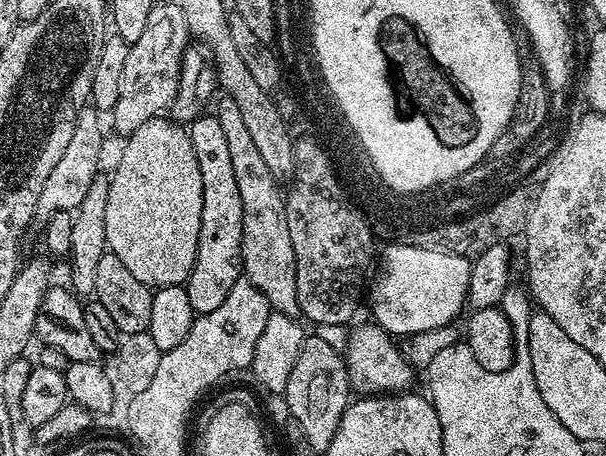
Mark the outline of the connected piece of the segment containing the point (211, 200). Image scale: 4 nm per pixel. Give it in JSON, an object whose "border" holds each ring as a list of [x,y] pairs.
{"border":[[[196,115],[191,121],[187,131],[202,171],[202,227],[198,235],[198,255],[186,288],[190,307],[194,307],[199,315],[215,311],[226,295],[230,295],[230,287],[242,280],[242,195],[238,195],[238,183],[234,179],[234,166],[230,164],[230,150],[226,147],[222,123],[218,123],[215,115]]]}

